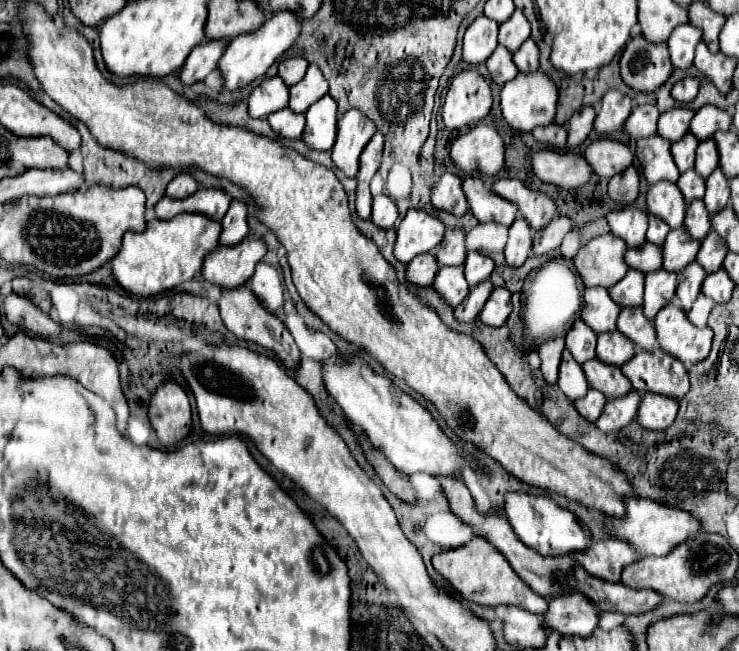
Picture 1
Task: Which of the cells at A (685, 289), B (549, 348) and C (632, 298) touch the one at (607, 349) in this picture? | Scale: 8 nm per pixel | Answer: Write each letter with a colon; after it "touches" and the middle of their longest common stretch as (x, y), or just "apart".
A: apart
B: apart
C: apart

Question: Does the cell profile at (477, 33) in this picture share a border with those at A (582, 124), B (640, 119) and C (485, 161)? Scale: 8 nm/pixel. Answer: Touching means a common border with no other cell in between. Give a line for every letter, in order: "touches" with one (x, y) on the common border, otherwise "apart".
A: apart
B: apart
C: apart

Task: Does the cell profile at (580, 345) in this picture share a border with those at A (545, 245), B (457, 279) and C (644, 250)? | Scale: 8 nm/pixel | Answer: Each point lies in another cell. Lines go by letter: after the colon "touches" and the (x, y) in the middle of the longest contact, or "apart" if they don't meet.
A: apart
B: apart
C: apart

